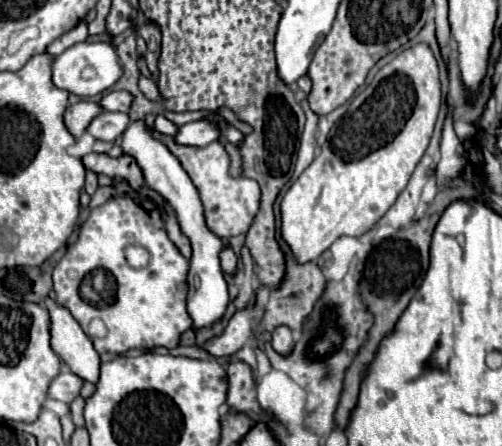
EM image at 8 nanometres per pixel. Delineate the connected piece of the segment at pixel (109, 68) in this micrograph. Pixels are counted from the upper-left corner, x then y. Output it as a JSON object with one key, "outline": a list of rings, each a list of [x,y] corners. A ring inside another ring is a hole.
{"outline":[[[80,42],[64,50],[52,64],[52,82],[68,92],[74,92],[76,96],[96,96],[104,90],[108,90],[122,74],[122,68],[118,64],[118,54],[108,42]],[[86,66],[94,68],[94,76],[90,80],[82,78],[82,70]]]}

